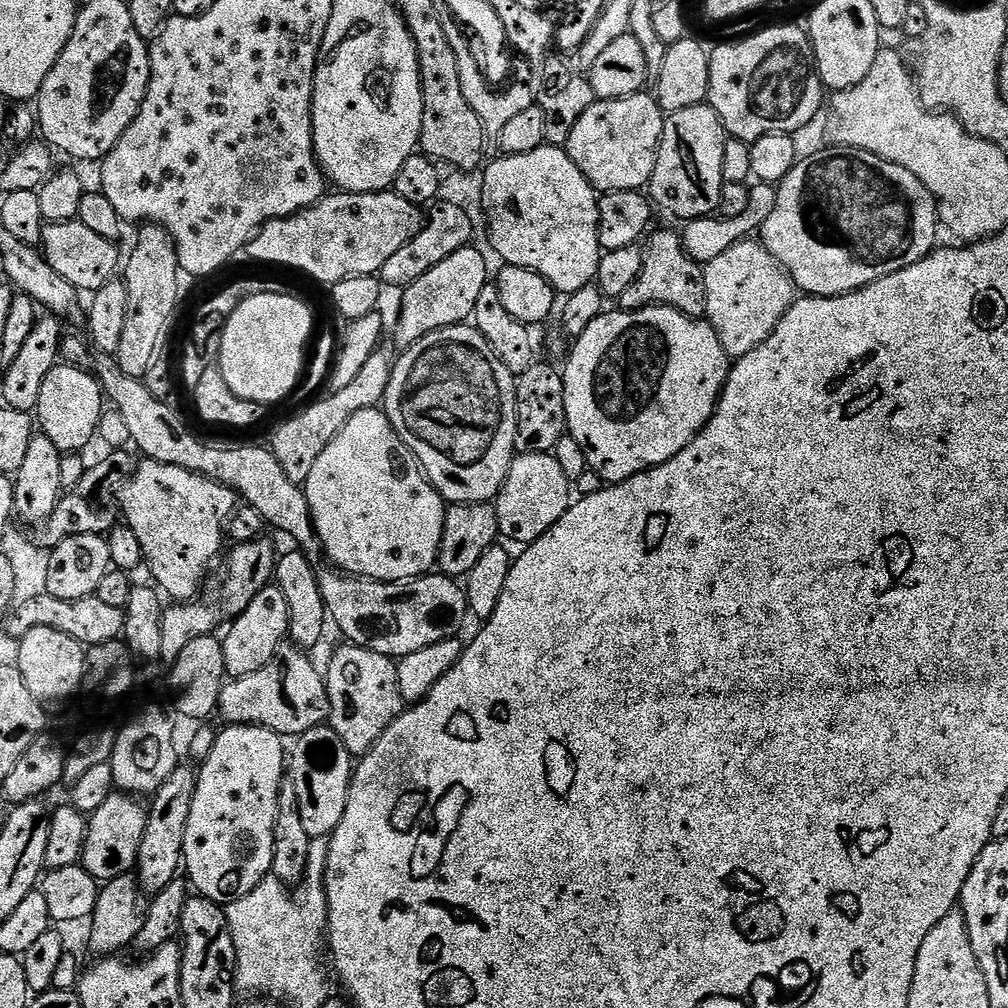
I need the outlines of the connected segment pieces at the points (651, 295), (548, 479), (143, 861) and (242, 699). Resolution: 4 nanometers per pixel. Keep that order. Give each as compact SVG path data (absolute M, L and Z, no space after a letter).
M672 228L654 232L647 237L649 240L644 248L642 270L634 286L630 286L626 294L618 297L619 307L626 312L637 312L639 308L667 306L676 308L682 314L693 318L703 317L708 307L706 306L706 278L702 265L684 249L683 235L677 229L676 232Z
M526 452L513 460L506 482L494 501L499 535L519 546L533 544L566 514L574 500L574 488L562 474L555 455L546 452Z
M177 766L150 800L148 826L136 859L140 887L149 897L166 890L166 886L170 886L170 882L177 879L179 872L176 871L181 871L182 868L186 828L190 822L191 807L194 806L198 777L197 769L189 767Z
M284 646L281 647L278 658L271 660L262 670L229 679L220 695L219 715L224 715L228 724L261 724L262 727L277 732L281 738L295 738L311 728L321 727L329 719L328 686L321 669L319 672L308 656L311 655L307 651L295 646Z

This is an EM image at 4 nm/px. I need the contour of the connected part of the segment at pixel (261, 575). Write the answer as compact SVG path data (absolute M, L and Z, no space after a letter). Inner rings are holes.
M268 538L251 540L245 544L236 544L233 552L228 557L223 557L224 565L216 577L213 575L203 589L202 598L191 602L176 602L164 613L162 626L162 654L161 661L171 666L176 663L178 654L194 642L194 638L213 635L219 624L227 625L236 617L243 614L246 606L254 602L254 594L273 583L278 551ZM213 579L213 580L212 580ZM173 607L173 608L172 608Z

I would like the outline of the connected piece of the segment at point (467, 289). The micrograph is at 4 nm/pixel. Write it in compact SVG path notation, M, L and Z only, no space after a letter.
M476 246L458 250L450 254L450 258L438 262L434 270L422 274L418 282L403 289L404 305L400 308L395 347L400 350L409 348L426 334L437 332L440 328L449 328L451 324L465 323L475 313L478 296L489 283L488 260Z

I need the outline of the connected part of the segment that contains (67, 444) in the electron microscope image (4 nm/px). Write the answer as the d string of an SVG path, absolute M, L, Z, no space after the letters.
M60 362L52 368L42 384L34 413L39 431L61 454L81 453L83 447L99 433L101 421L105 419L106 397L92 372L83 372L74 366Z

